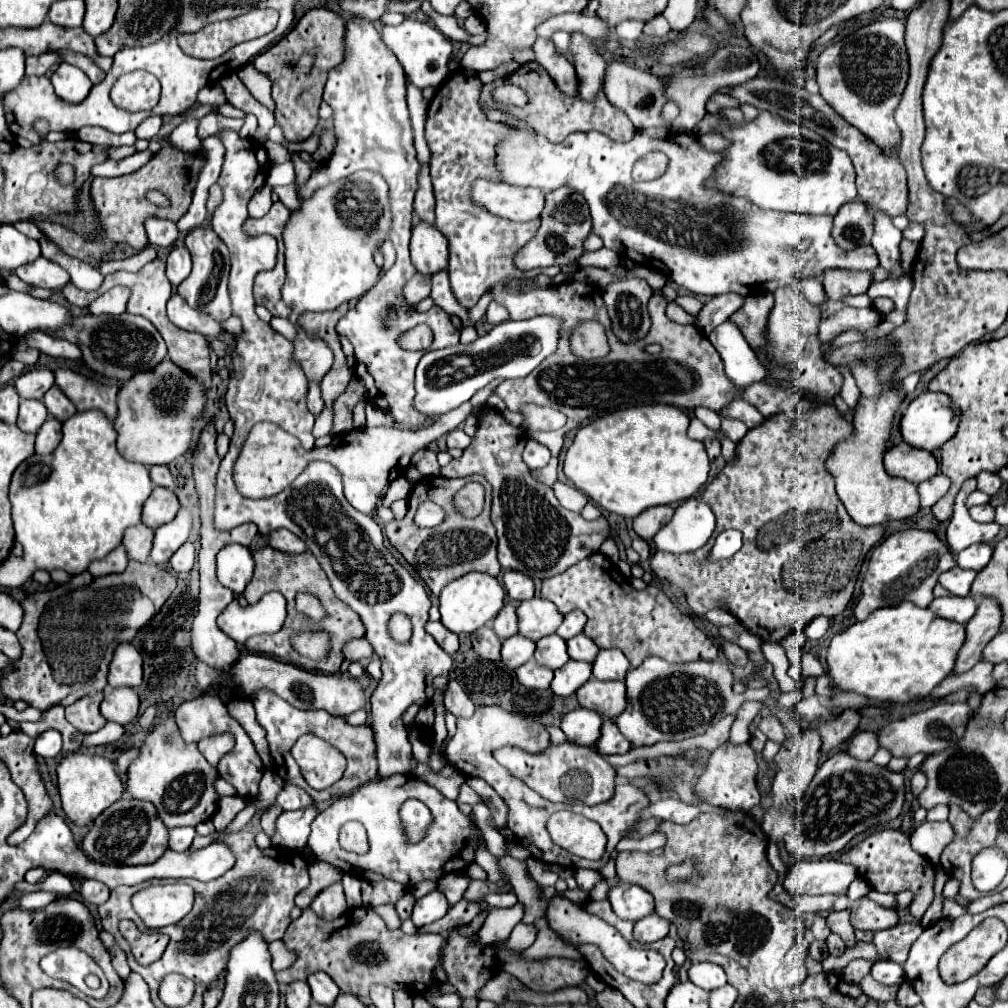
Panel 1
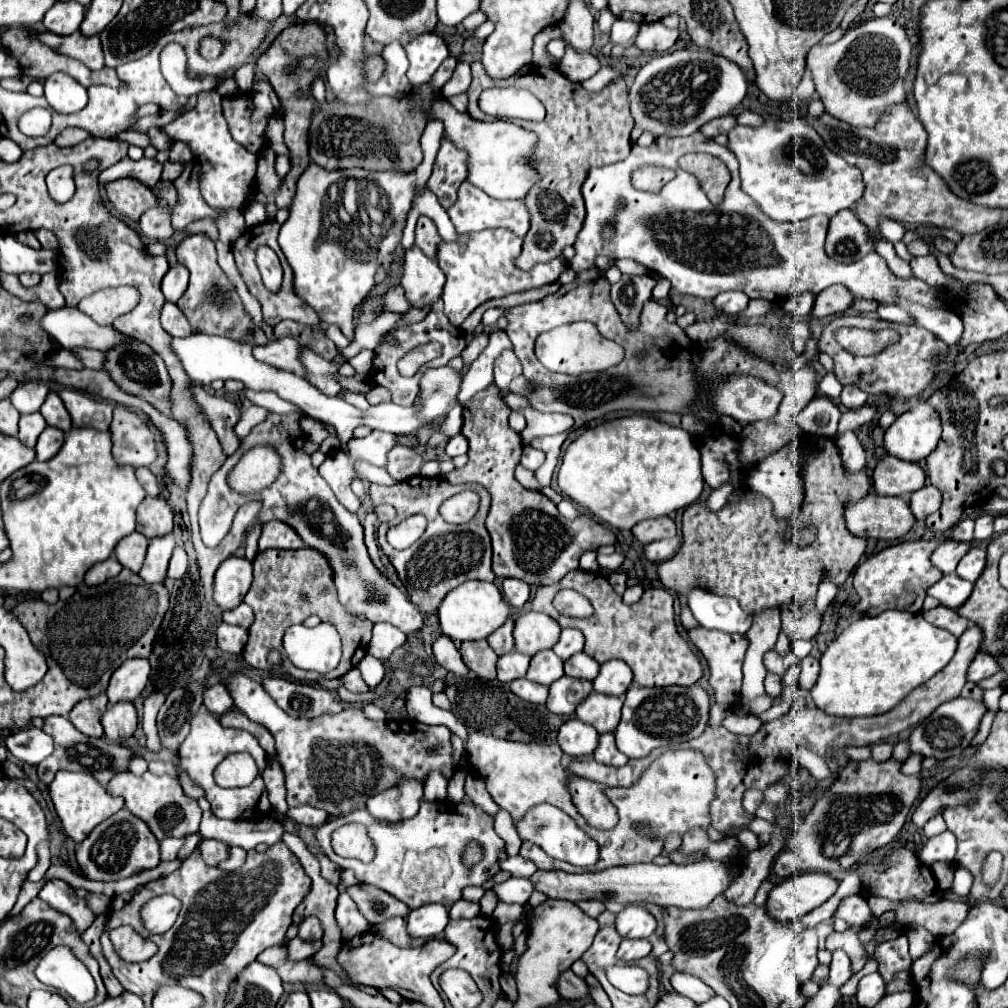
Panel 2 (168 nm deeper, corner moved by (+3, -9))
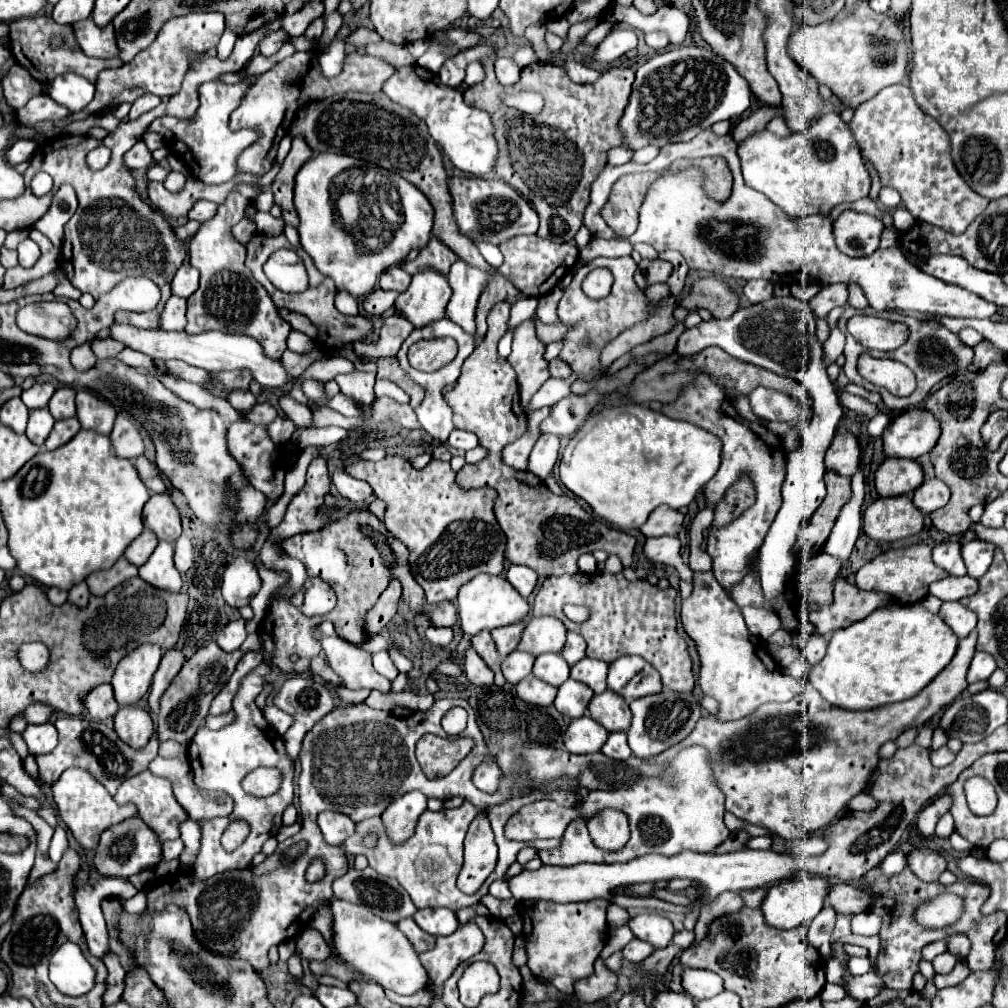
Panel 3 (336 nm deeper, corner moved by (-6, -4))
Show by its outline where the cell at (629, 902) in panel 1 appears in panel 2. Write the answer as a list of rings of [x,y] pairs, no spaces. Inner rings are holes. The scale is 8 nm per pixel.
[[[625,905],[615,925],[623,939],[649,939],[657,929],[655,917],[641,905]]]

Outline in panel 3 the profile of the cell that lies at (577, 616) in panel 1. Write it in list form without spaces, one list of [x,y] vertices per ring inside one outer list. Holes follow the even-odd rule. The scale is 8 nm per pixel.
[[[568,632],[568,640],[566,640],[566,644],[564,644],[564,648],[562,648],[560,654],[564,656],[564,660],[570,666],[574,666],[578,660],[582,660],[586,656],[584,650],[586,650],[586,642],[582,640],[582,636],[578,636],[574,632]]]

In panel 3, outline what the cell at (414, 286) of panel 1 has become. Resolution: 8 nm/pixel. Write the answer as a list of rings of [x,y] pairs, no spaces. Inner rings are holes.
[[[374,290],[374,292],[370,292],[370,294],[364,298],[362,306],[364,306],[364,310],[366,310],[368,314],[384,314],[386,310],[390,310],[390,308],[394,306],[394,302],[396,302],[398,296],[400,296],[400,292]]]

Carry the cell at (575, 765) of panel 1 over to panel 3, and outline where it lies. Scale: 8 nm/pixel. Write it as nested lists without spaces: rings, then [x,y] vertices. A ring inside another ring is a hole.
[[[612,808],[596,812],[588,820],[588,830],[594,844],[604,850],[620,850],[630,838],[626,814]]]

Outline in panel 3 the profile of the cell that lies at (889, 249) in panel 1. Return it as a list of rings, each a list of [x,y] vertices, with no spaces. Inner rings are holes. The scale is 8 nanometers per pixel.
[[[962,328],[962,330],[958,332],[958,338],[960,338],[966,346],[976,346],[976,344],[980,344],[980,342],[984,340],[984,336],[978,334],[974,328]]]

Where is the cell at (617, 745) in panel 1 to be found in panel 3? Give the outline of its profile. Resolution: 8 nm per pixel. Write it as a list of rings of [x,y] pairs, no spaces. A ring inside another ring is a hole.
[[[612,732],[606,740],[606,744],[602,746],[602,752],[608,758],[614,758],[614,760],[626,760],[626,758],[632,756],[632,750],[626,744],[626,734],[624,732]]]

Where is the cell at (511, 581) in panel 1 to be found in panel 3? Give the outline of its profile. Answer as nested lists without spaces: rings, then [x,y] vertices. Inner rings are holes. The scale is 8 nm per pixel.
[[[510,566],[506,572],[506,578],[520,592],[522,598],[528,598],[536,586],[538,574],[528,566]]]

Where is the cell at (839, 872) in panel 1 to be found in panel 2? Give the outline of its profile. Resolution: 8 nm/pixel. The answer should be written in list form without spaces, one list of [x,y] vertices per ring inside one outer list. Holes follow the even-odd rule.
[[[801,873],[785,879],[767,895],[767,915],[777,923],[801,921],[811,909],[825,903],[835,891],[837,881],[827,873]]]

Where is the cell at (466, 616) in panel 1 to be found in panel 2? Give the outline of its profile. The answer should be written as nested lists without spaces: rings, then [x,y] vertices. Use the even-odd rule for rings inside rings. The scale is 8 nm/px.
[[[467,581],[463,585],[459,585],[457,589],[449,591],[437,611],[443,633],[453,641],[485,639],[489,633],[493,633],[507,621],[509,613],[511,613],[511,609],[503,601],[497,585],[487,583],[487,581]]]

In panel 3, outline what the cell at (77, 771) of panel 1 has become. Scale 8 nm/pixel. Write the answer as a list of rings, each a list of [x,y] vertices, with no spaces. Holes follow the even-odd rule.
[[[68,768],[60,776],[60,780],[52,786],[52,794],[60,820],[70,828],[76,842],[88,850],[98,846],[98,838],[108,826],[114,826],[130,816],[136,816],[134,804],[124,804],[124,806],[116,804],[114,798],[106,792],[106,788],[102,788],[102,784],[98,784],[98,780],[94,780],[94,776],[90,776],[90,772],[82,768]]]

